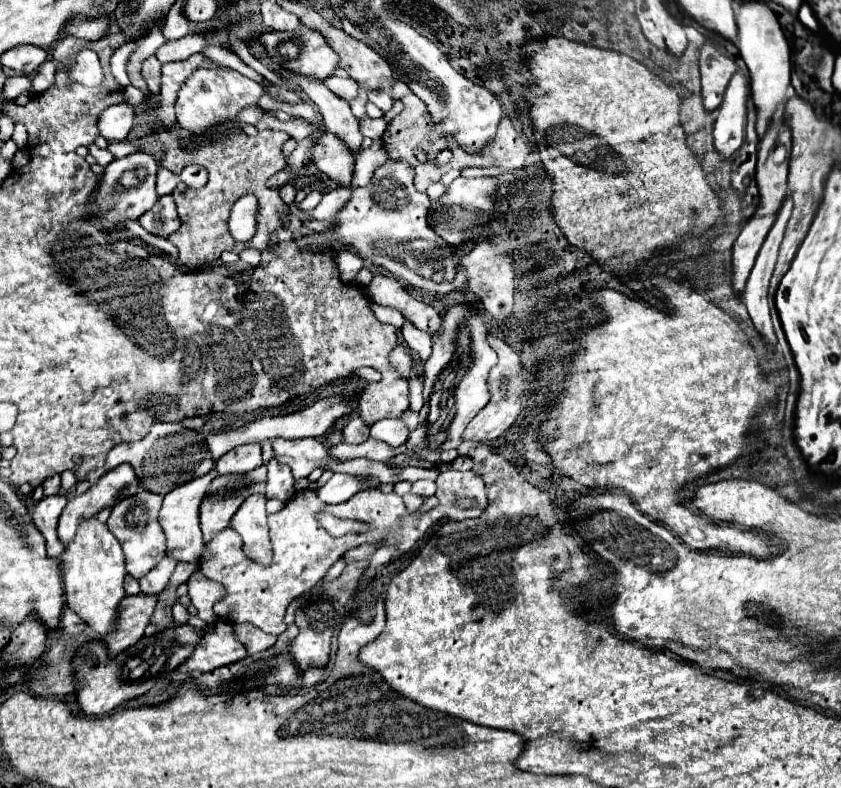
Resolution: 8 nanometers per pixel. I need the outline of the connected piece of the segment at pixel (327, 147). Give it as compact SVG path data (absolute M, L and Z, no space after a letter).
M325 132L319 136L313 148L313 160L321 172L325 172L337 186L353 188L353 150L335 134Z

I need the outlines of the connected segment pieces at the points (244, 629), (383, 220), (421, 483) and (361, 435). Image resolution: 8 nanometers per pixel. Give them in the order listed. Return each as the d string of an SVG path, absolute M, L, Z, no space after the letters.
M235 626L235 632L237 632L237 638L239 642L243 642L243 646L249 650L249 654L255 654L255 652L261 652L269 646L275 644L275 636L271 634L265 634L263 630L259 630L257 626Z
M387 160L387 164L377 170L367 186L353 190L351 200L333 220L331 238L341 244L351 244L363 260L379 262L383 268L391 262L391 256L403 254L403 246L411 240L423 238L441 242L441 238L427 224L429 204L429 196L417 192L413 186L413 168L407 162Z
M417 480L413 482L413 494L417 496L433 496L435 494L435 482L431 480Z
M353 416L349 424L343 428L343 436L347 444L361 444L369 438L369 426L359 416Z

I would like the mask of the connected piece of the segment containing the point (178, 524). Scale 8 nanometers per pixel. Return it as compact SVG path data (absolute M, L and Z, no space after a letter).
M213 468L211 472L193 478L187 484L181 484L177 488L173 488L171 492L165 494L163 498L163 506L159 512L159 524L167 536L167 554L173 556L179 562L197 562L197 558L203 552L203 534L201 534L201 526L199 526L199 506L203 502L203 496L209 488L209 484L217 478L217 470Z

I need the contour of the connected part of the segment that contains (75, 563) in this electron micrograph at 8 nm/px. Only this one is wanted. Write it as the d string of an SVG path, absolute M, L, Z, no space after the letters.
M97 518L79 526L77 536L61 554L61 572L65 582L67 606L97 634L107 634L119 616L119 602L125 598L125 554L117 538Z

